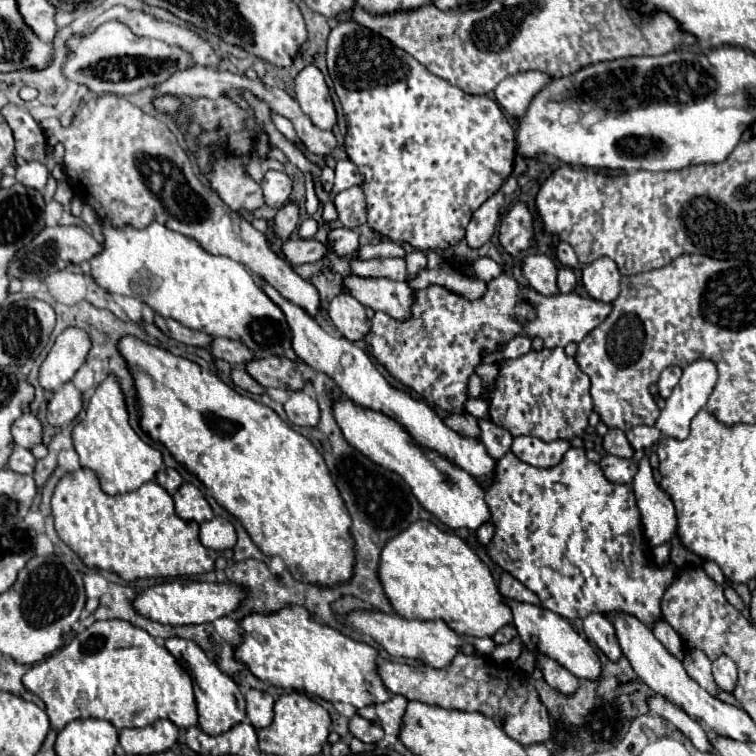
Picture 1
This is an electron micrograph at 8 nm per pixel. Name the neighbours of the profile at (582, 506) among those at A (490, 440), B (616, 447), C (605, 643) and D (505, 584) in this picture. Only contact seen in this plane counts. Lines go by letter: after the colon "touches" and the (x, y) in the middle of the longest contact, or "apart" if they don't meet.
A: touches (504, 454)
B: apart
C: touches (593, 612)
D: touches (523, 584)

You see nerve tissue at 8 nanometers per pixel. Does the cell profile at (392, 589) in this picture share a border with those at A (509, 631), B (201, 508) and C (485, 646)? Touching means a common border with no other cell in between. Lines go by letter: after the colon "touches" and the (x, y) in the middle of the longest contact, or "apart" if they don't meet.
A: touches (501, 627)
B: apart
C: touches (479, 636)

